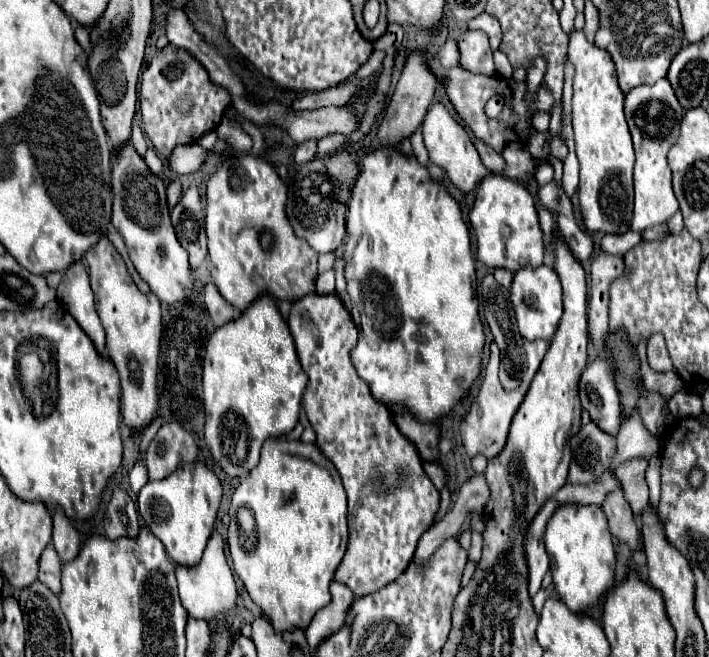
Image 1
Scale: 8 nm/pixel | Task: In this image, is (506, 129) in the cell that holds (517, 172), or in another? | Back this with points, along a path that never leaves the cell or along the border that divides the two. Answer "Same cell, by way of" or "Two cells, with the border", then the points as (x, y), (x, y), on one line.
Two cells, with the border (502, 153), (502, 151), (512, 142), (525, 143)

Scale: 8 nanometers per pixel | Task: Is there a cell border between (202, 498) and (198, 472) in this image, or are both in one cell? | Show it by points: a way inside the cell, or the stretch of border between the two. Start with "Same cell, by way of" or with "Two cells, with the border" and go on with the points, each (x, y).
Same cell, by way of (201, 486)

